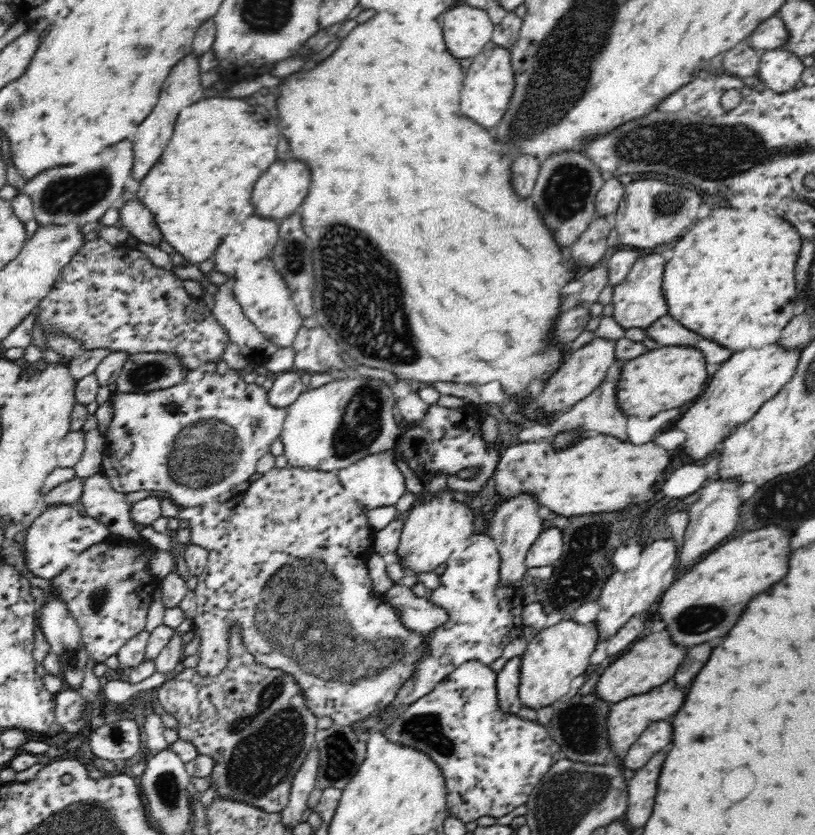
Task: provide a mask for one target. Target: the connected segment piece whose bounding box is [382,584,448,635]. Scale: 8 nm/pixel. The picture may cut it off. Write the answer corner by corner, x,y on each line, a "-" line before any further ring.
403,584
392,586
382,594
382,597
386,603
392,603
392,607
398,609
398,617
408,629
422,635
448,622
446,609
434,605
428,598
416,596
411,588

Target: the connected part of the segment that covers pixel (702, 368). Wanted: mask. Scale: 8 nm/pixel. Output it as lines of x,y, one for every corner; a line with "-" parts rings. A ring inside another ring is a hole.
666,346
623,362
618,378
618,404
622,412
652,418
664,410
694,402
709,382
704,354
689,346

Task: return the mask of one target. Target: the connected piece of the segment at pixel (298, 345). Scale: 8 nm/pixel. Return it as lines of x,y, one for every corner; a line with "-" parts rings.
301,326
291,347
295,352
294,366
299,370
328,373
330,369
347,370
347,363
341,360
338,343
324,328

